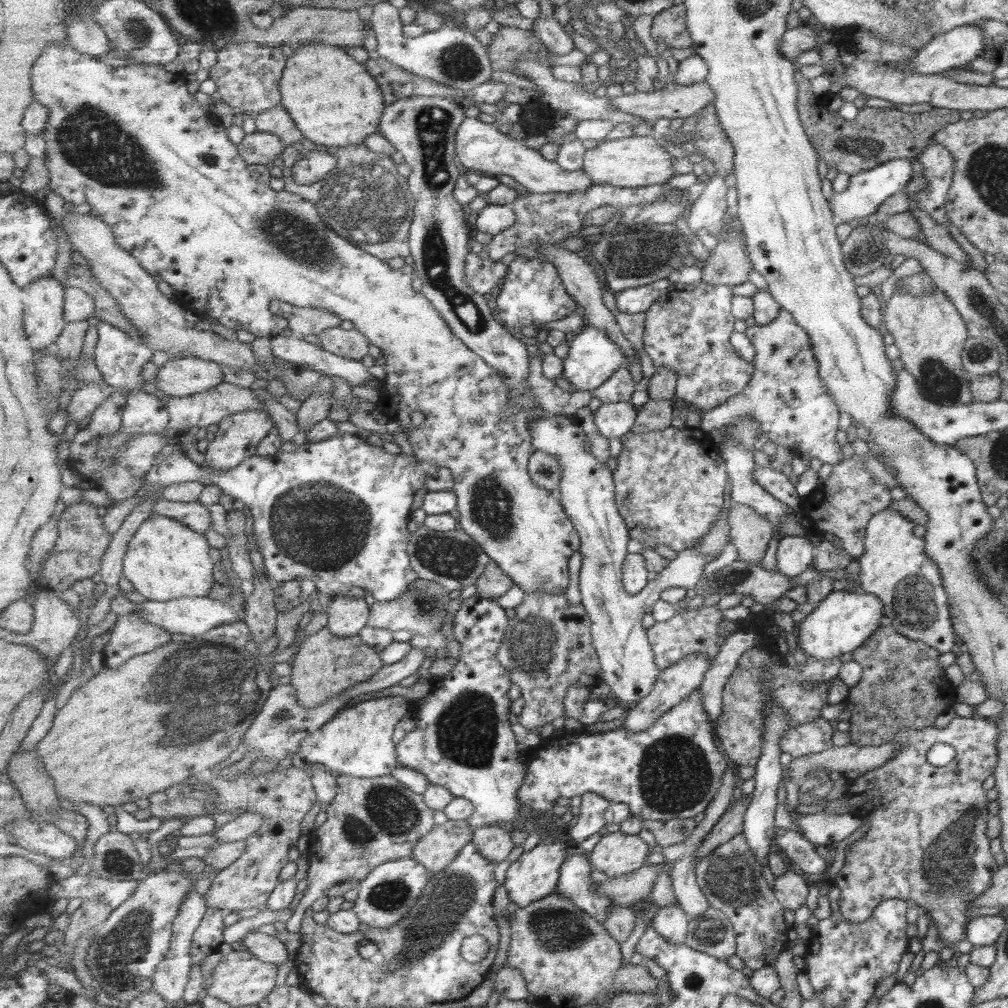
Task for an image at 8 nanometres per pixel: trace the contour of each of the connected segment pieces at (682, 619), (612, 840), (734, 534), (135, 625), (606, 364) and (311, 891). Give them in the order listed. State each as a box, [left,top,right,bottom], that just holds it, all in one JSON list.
[[649,606,726,670],[590,830,652,877],[727,503,775,564],[104,611,172,668],[565,326,626,391],[285,774,436,933]]

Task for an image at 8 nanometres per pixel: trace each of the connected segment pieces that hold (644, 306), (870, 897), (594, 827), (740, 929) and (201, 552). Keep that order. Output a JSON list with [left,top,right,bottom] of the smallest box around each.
[[616,279,674,314],[798,714,1000,945],[568,792,612,844],[697,834,790,971],[125,515,216,602]]

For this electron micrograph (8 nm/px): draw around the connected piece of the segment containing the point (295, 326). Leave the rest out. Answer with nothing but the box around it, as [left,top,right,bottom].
[271,300,344,336]

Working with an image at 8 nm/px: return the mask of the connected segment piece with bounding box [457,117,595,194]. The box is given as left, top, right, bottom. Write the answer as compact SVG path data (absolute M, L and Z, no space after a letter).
M468 117L460 127L457 154L458 161L468 169L510 175L532 193L586 192L595 184L586 169L566 170L557 160L548 160L539 150L528 148L524 140L511 138L508 133L502 132L498 123L482 122L478 117Z

